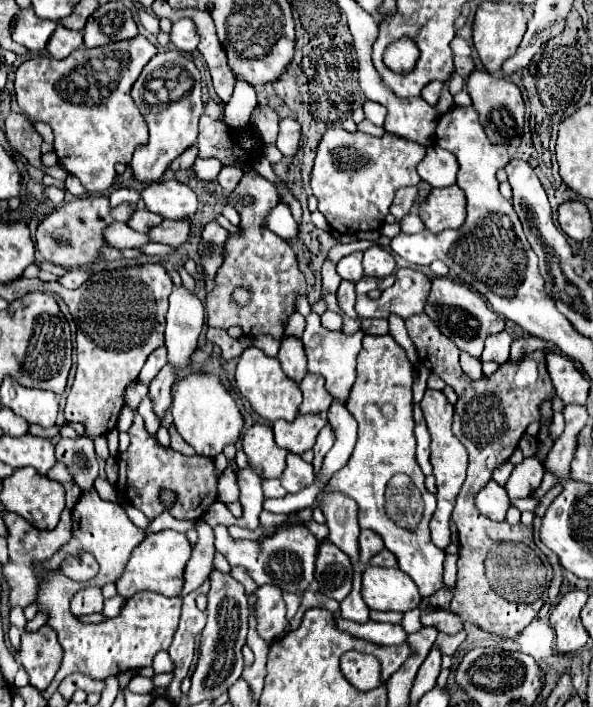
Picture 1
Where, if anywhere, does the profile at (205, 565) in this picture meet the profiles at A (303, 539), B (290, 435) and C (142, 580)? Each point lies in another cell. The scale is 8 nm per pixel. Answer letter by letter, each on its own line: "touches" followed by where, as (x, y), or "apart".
A: touches (213, 540)
B: apart
C: touches (184, 570)

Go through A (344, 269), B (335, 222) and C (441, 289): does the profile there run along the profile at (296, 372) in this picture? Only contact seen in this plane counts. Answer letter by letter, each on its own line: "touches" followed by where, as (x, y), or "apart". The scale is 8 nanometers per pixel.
A: apart
B: apart
C: apart

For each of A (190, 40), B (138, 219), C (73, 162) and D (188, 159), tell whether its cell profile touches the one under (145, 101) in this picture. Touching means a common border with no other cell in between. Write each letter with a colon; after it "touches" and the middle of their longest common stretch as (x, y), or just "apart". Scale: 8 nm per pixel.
A: touches (183, 52)
B: apart
C: touches (139, 108)
D: touches (181, 153)

